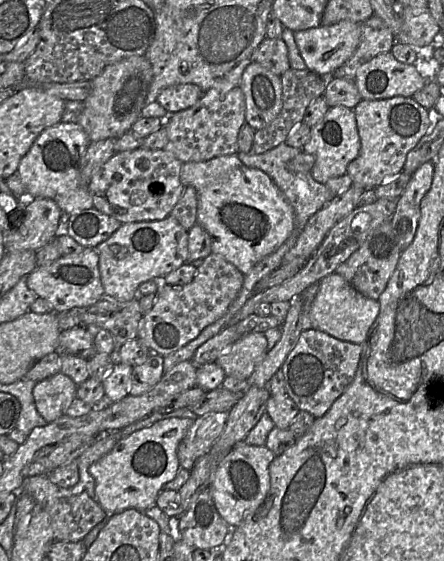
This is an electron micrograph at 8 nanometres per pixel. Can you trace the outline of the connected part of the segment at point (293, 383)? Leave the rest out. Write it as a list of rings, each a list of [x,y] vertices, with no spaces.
[[[315,328],[302,330],[280,369],[287,396],[300,410],[309,412],[315,418],[322,417],[353,381],[361,351],[361,344],[339,340]]]

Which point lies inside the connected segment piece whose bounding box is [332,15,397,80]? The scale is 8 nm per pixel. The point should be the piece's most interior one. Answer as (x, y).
(376, 38)

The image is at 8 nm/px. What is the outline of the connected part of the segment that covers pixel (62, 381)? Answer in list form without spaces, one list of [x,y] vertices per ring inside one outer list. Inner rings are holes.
[[[62,372],[35,384],[33,388],[35,405],[47,423],[64,415],[70,403],[77,397],[76,389],[74,381]]]

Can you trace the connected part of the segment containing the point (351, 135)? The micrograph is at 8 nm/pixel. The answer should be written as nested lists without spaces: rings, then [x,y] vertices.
[[[345,106],[329,108],[324,117],[311,127],[310,137],[302,151],[315,157],[311,170],[313,179],[325,184],[329,179],[347,173],[347,167],[360,152],[360,136],[354,110]]]

